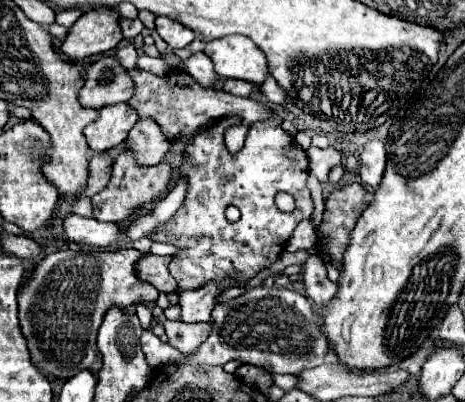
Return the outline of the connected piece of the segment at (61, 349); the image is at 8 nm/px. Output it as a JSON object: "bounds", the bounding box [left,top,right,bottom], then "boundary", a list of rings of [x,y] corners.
{"bounds":[19,248,159,380],"boundary":[[[125,248],[125,250],[61,250],[55,254],[47,254],[29,276],[25,286],[19,292],[19,322],[23,336],[27,338],[27,346],[31,350],[33,364],[45,374],[61,380],[69,380],[81,368],[93,368],[95,372],[101,368],[101,354],[97,352],[97,330],[105,312],[115,304],[121,308],[139,304],[139,302],[155,302],[159,294],[155,294],[155,286],[143,282],[137,274],[139,260],[147,256],[147,252]]]}

